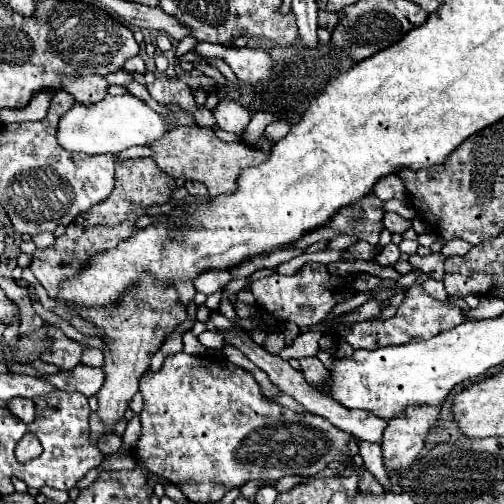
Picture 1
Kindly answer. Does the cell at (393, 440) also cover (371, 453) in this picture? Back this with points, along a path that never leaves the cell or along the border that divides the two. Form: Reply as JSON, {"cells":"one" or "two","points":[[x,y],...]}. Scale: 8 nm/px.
{"cells":"two","points":[[381,445],[382,456],[384,457],[384,466],[386,467],[388,473],[390,474]]}

